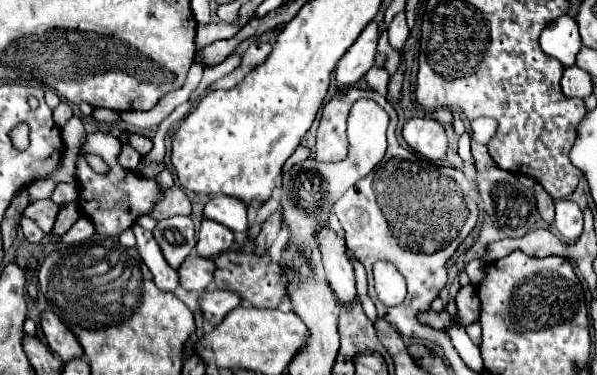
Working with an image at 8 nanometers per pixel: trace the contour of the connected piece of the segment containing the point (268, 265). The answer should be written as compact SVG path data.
M224 251L220 253L216 259L216 271L214 271L214 283L218 289L228 289L228 291L236 291L244 305L252 305L252 307L260 307L260 309L276 309L280 305L280 301L286 297L286 287L288 287L288 279L284 277L284 267L276 261L270 259L268 253L264 255L256 255L252 253L244 253L244 251Z

